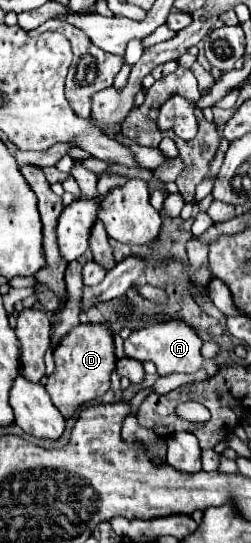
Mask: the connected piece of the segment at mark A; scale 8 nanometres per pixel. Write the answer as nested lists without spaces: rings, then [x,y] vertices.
[[[166,320],[166,322],[158,322],[152,324],[148,328],[140,328],[134,330],[128,340],[124,340],[124,350],[126,356],[134,358],[134,360],[152,360],[158,366],[158,374],[160,376],[168,376],[172,372],[186,372],[186,374],[194,374],[200,369],[205,369],[209,378],[216,376],[219,372],[219,364],[216,361],[210,361],[202,356],[202,340],[196,334],[196,330],[186,322],[178,322],[178,320]]]

